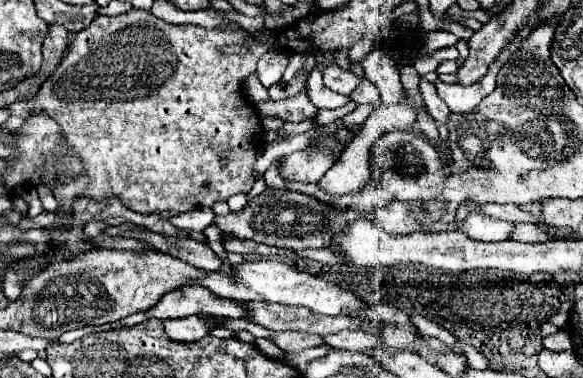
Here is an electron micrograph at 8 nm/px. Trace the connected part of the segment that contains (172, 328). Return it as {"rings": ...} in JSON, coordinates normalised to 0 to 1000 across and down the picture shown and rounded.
{"rings":[[[331,836],[331,841],[314,841],[314,847],[283,847],[283,878],[293,899],[304,905],[331,905],[331,899],[345,899],[348,889],[362,884],[362,873],[376,868],[383,852],[365,852],[365,841],[352,847],[345,836]]]}

